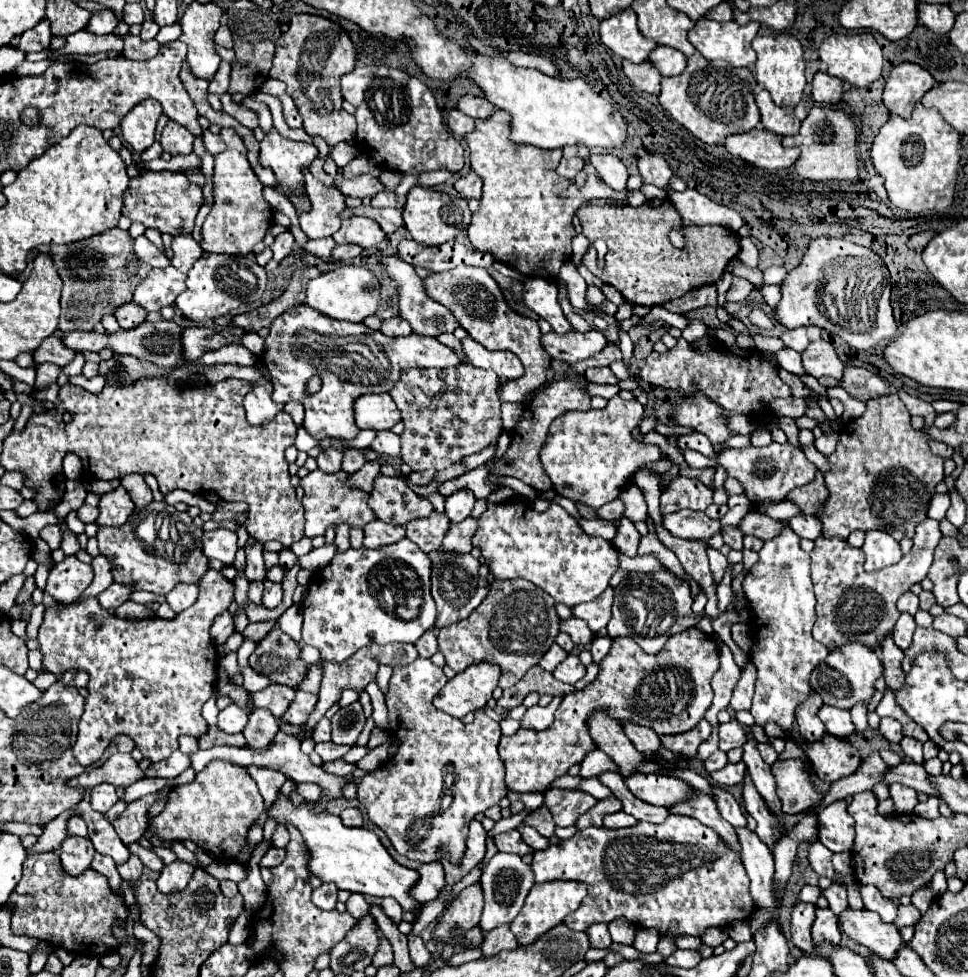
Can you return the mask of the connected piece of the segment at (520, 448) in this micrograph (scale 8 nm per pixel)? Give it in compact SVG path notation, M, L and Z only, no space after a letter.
M554 381L554 383L550 383L532 401L526 403L520 423L510 431L510 439L512 439L510 449L504 453L504 457L498 463L490 465L488 471L498 473L498 475L518 477L526 485L530 485L534 489L540 489L540 491L552 489L550 477L546 477L546 471L542 469L542 463L538 459L538 453L540 453L540 449L546 441L546 435L548 435L548 427L558 415L562 415L566 411L588 411L588 409L590 409L590 397L584 393L584 389L580 385L576 385L572 381Z

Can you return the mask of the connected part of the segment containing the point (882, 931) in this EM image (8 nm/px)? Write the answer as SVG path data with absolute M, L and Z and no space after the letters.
M846 907L840 913L838 921L840 921L840 929L850 939L868 947L878 957L892 959L896 955L896 951L904 945L896 925L884 923L878 913L872 913L868 909Z

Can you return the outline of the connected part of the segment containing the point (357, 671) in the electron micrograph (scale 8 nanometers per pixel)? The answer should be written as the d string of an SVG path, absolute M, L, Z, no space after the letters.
M390 643L390 645L368 645L368 647L362 647L354 657L346 659L344 663L324 663L324 679L322 679L322 685L320 685L320 699L314 707L314 711L310 713L310 717L306 719L306 725L302 725L304 731L312 731L314 725L326 715L326 711L330 709L330 705L334 705L338 699L340 699L340 693L348 687L352 689L358 689L362 691L368 681L372 681L376 677L376 671L380 665L390 665L390 667L396 667L396 665L408 665L412 663L414 659L418 657L418 651L414 645L406 645L406 643Z

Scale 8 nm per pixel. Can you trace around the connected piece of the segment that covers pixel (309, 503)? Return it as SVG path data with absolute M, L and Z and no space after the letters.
M320 469L308 473L300 479L300 487L304 489L302 505L306 509L306 537L324 535L324 531L330 525L346 523L348 527L364 527L370 521L376 521L374 511L368 507L368 493L362 489L354 489L350 485L350 473L338 471L338 473L322 473Z

